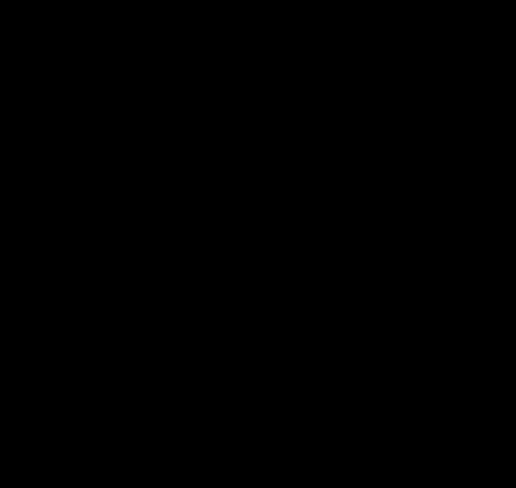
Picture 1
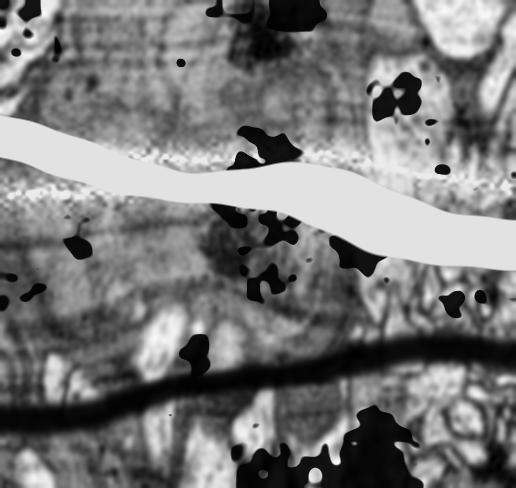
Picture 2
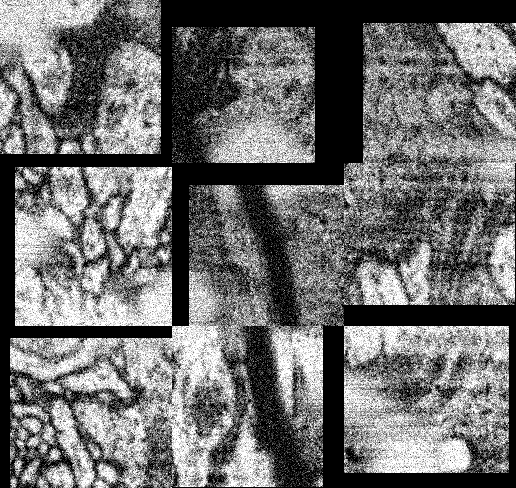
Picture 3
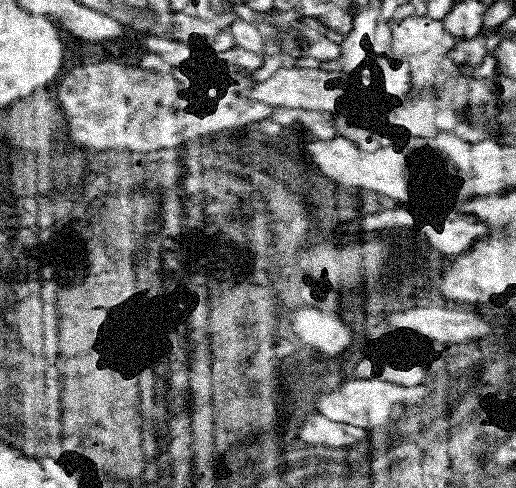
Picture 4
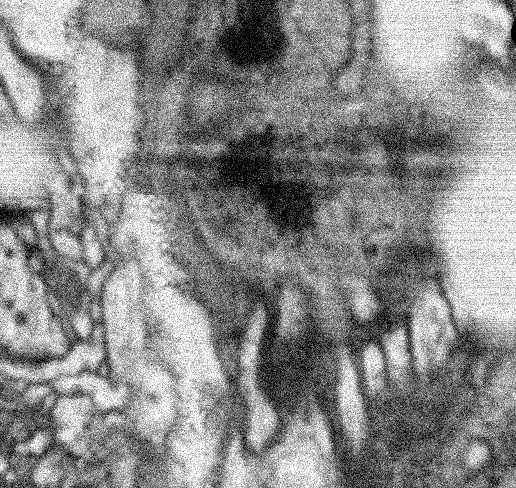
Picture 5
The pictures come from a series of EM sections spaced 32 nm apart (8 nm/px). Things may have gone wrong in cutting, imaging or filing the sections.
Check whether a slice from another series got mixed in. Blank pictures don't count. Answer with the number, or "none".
none

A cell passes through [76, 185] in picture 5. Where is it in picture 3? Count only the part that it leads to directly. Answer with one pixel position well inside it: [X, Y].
[114, 208]

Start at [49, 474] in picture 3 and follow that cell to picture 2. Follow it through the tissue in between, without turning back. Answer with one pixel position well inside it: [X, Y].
[465, 417]

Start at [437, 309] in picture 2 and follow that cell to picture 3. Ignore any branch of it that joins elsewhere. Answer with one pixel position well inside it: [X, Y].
[52, 220]

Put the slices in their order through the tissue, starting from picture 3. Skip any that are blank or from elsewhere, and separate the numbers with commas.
3, 5, 4, 2

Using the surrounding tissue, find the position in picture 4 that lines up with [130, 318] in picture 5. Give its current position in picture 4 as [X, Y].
[317, 95]

